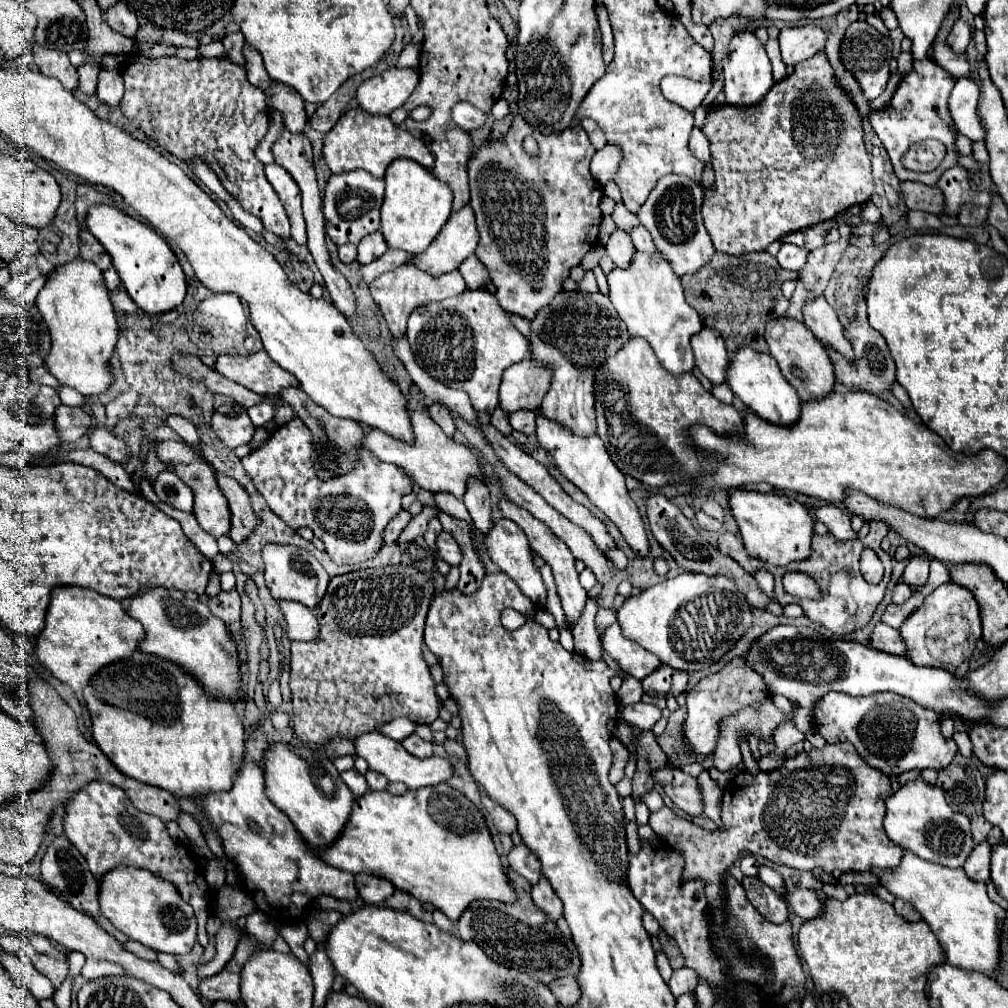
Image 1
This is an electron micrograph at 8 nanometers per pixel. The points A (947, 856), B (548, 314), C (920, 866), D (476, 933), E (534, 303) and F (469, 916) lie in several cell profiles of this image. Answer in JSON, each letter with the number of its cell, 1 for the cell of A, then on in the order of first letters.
{"A":1,"B":2,"C":3,"D":4,"E":5,"F":4}

